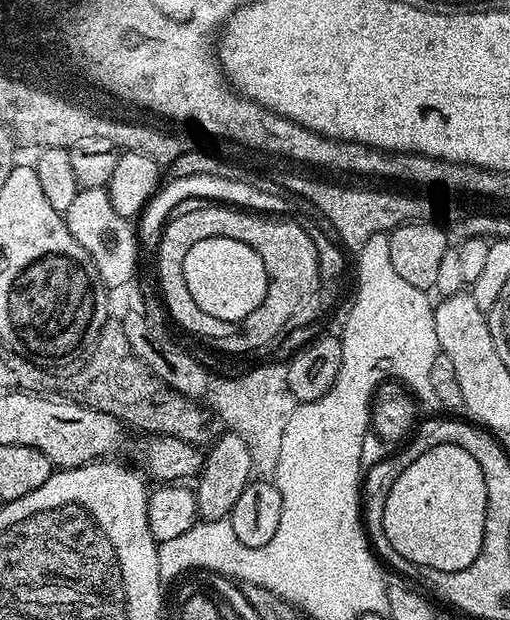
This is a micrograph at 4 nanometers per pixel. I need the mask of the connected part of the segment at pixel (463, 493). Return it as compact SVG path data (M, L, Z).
M441 444L432 446L428 454L420 454L396 478L388 502L384 502L382 525L392 550L408 558L408 562L461 574L480 554L485 517L484 473L476 458L468 450L460 450L460 446Z

